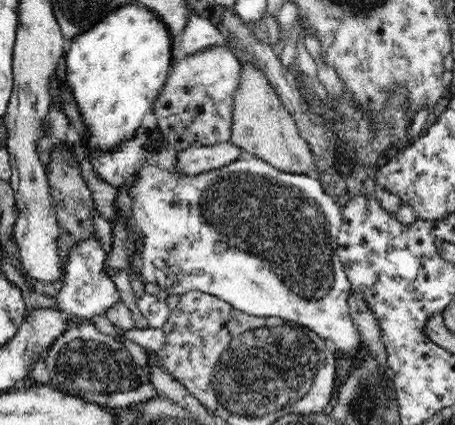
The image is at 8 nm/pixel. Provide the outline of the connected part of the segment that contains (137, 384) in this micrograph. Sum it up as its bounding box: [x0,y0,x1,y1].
[45,323,161,409]

